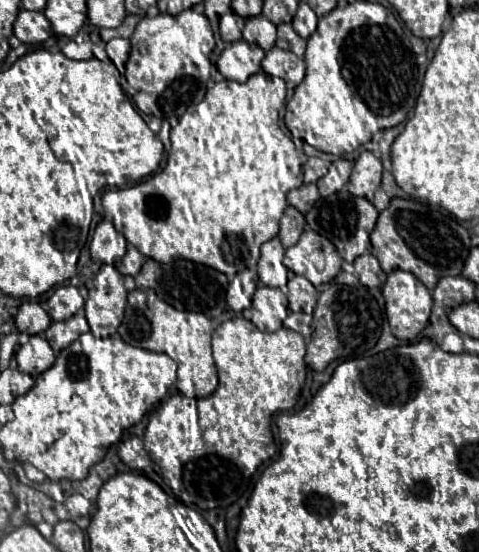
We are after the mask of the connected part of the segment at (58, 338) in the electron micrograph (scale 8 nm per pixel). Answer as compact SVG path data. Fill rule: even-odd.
M75 313L71 319L67 321L59 321L59 323L51 323L49 329L45 331L45 337L49 341L49 345L53 347L55 353L59 353L61 349L69 347L81 333L87 333L89 325L83 313Z

